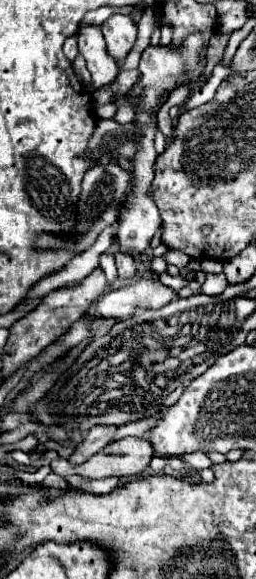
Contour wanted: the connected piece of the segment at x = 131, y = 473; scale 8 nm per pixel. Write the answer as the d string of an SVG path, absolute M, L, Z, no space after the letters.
M127 436L109 442L103 450L93 454L93 458L89 458L89 462L83 462L81 466L73 466L67 458L57 456L51 462L51 470L63 478L73 474L81 474L87 478L107 478L107 476L135 478L143 474L143 470L149 466L151 456L153 452L147 440Z

